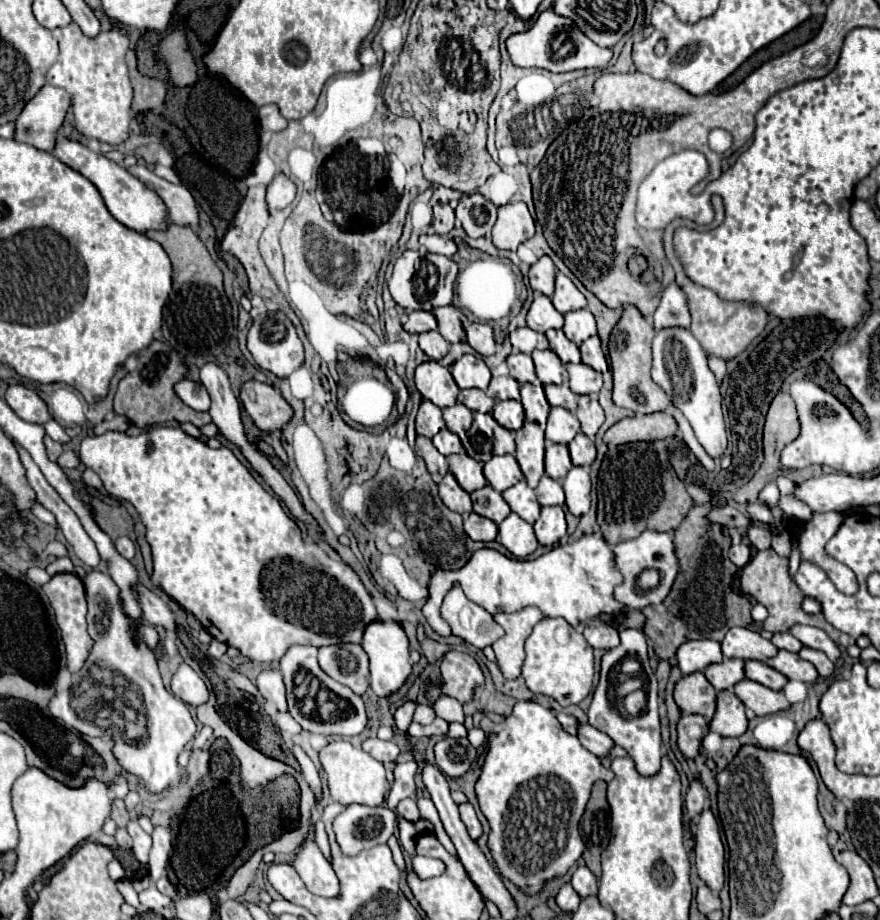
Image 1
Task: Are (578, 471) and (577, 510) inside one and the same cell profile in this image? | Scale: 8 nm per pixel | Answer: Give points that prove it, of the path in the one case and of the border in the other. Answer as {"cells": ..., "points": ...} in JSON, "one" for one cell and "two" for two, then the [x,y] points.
{"cells":"one","points":[[575,491]]}

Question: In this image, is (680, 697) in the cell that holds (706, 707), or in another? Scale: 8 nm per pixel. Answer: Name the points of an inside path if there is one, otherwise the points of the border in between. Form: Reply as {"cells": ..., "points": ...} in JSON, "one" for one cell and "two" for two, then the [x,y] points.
{"cells":"one","points":[[693,701]]}

